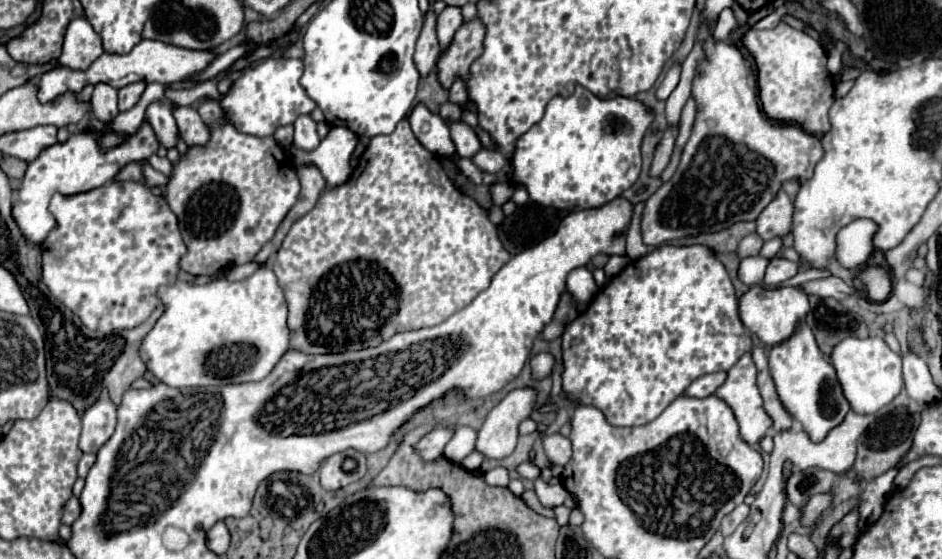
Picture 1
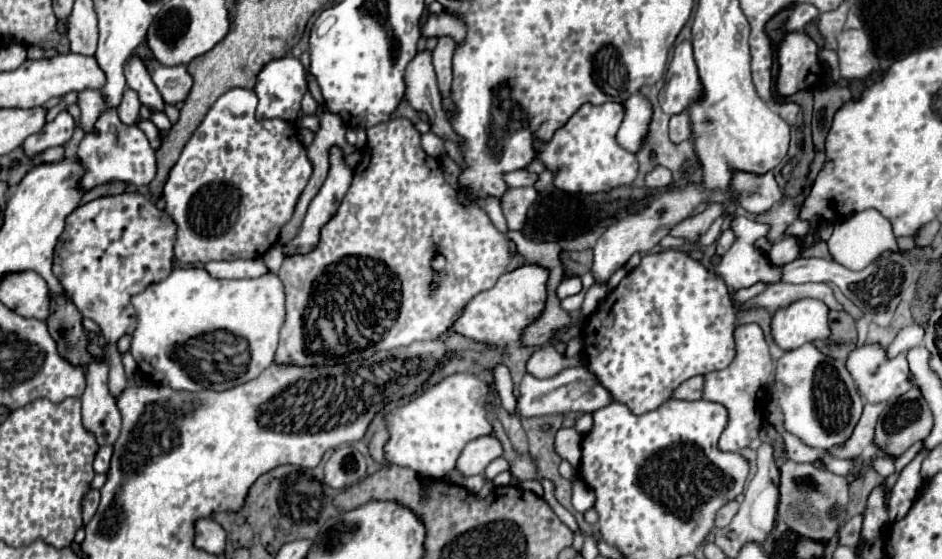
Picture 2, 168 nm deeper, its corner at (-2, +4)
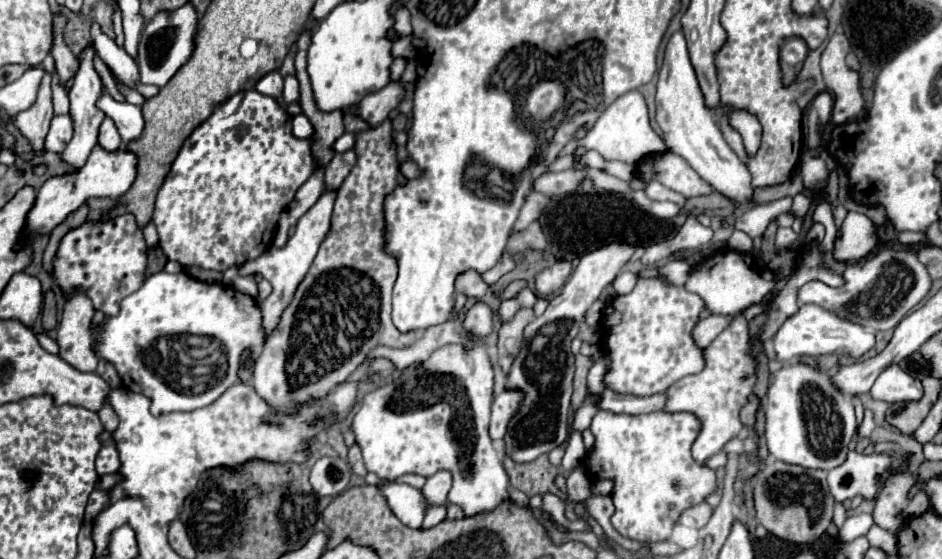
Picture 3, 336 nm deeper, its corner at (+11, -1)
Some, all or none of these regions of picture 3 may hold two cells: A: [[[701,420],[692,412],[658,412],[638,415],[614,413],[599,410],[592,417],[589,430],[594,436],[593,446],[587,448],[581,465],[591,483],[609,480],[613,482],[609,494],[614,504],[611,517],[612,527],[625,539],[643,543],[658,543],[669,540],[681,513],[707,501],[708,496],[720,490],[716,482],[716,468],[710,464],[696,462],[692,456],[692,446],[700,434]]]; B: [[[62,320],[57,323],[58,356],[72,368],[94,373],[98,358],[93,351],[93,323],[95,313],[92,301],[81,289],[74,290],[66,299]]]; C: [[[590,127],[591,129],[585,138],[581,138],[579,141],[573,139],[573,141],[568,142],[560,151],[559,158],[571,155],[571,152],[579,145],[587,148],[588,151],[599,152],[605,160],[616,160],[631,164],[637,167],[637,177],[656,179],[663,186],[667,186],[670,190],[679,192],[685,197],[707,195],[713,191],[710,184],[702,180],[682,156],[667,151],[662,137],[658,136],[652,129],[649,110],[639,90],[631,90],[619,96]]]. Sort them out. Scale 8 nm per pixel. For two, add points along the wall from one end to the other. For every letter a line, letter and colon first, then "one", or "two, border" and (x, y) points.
A: one
B: one
C: two, border (667, 151), (645, 157), (637, 166)

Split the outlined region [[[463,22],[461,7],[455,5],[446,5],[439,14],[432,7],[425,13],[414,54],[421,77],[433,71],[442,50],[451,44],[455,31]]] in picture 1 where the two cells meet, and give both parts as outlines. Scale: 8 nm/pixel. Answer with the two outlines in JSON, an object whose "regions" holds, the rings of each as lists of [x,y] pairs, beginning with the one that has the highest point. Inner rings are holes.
{"regions":[[[[446,5],[439,12],[437,16],[437,38],[442,50],[445,50],[451,44],[455,31],[461,27],[463,22],[461,7]]],[[[432,7],[425,13],[423,28],[417,38],[414,60],[421,77],[433,71],[442,54],[437,38],[437,16]]]]}

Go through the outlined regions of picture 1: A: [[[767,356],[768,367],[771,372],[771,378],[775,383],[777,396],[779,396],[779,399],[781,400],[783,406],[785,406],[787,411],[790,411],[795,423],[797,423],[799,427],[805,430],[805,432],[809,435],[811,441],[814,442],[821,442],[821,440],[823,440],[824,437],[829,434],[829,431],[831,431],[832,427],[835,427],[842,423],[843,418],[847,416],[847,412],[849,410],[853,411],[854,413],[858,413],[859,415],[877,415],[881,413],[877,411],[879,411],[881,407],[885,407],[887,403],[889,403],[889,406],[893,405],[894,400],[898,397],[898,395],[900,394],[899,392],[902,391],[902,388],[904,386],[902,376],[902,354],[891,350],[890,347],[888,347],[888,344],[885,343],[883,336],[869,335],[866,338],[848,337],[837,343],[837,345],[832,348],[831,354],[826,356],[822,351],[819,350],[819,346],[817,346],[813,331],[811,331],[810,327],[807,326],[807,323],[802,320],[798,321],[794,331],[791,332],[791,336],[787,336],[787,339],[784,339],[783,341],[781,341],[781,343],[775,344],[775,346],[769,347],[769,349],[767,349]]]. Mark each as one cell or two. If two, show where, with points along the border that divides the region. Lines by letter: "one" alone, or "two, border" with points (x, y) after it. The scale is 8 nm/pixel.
A: two, border (828, 356), (827, 360), (834, 368), (842, 395), (850, 409)

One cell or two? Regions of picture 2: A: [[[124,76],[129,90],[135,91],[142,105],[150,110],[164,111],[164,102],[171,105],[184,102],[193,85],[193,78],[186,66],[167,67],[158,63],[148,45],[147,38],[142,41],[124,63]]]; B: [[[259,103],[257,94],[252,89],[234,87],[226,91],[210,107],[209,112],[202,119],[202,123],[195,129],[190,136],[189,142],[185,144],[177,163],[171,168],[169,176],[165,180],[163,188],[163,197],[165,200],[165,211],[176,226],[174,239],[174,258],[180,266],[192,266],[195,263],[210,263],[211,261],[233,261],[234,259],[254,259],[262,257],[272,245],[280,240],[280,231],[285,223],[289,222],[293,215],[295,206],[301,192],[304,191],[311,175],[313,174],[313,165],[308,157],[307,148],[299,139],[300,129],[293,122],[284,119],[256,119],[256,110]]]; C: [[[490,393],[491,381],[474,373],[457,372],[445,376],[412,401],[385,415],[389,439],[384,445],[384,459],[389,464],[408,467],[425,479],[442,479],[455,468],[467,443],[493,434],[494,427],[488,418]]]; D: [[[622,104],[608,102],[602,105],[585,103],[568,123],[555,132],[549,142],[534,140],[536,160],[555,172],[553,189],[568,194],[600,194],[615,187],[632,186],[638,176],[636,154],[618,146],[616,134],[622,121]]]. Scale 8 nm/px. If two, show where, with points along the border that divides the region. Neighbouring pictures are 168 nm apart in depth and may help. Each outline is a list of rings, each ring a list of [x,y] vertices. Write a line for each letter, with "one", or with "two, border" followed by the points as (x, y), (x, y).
A: two, border (134, 53), (143, 61), (152, 82), (164, 101)
B: one
C: one
D: one

